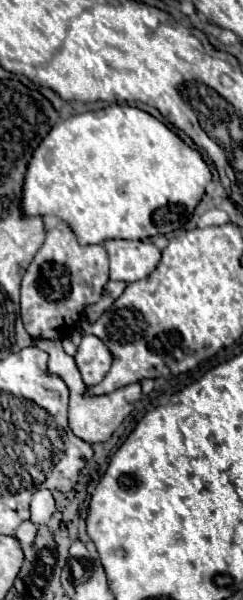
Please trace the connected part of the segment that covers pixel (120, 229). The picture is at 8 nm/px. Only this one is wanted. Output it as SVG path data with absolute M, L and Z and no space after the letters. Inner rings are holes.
M109 105L99 111L71 115L53 125L43 137L27 163L21 213L23 217L59 217L73 229L81 245L103 243L105 239L143 239L165 235L185 225L201 201L207 183L211 183L211 171L203 157L161 121L137 107Z

